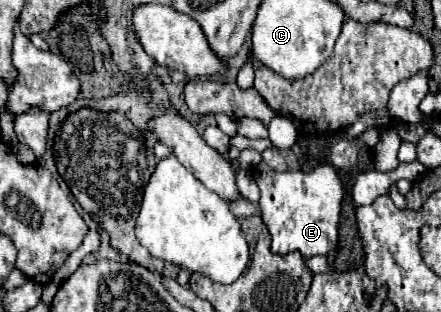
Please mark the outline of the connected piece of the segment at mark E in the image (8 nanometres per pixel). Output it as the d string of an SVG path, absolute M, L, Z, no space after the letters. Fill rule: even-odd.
M260 162L252 170L252 178L258 184L262 198L262 222L272 236L272 252L288 254L300 252L304 258L326 256L338 244L338 220L340 204L344 196L342 182L330 164L318 166L312 172L276 172Z

